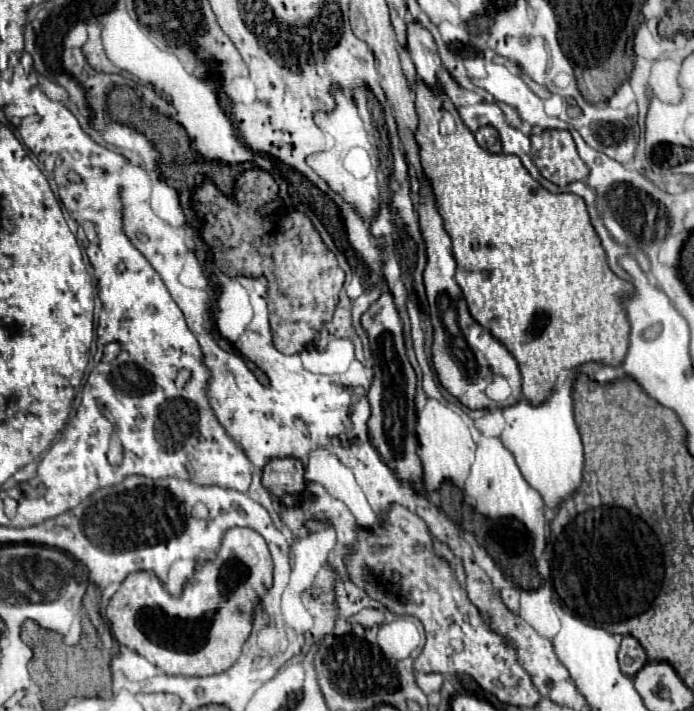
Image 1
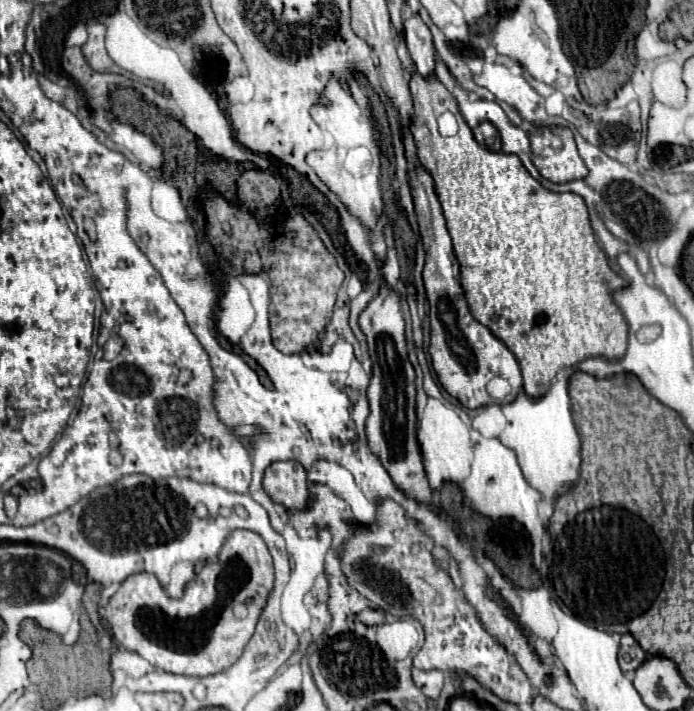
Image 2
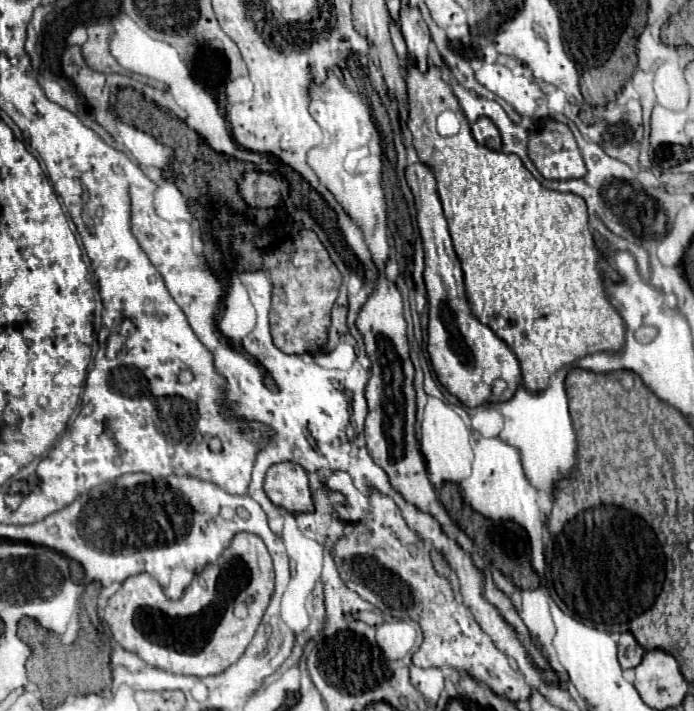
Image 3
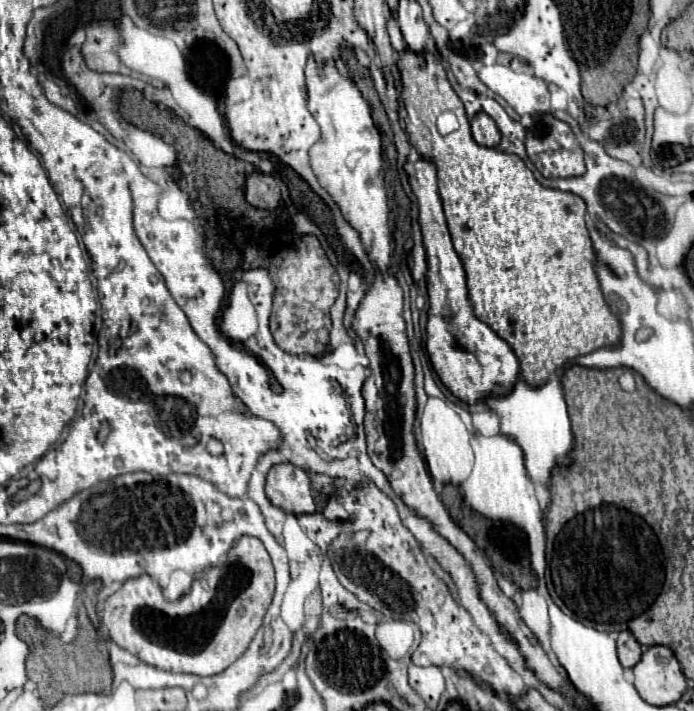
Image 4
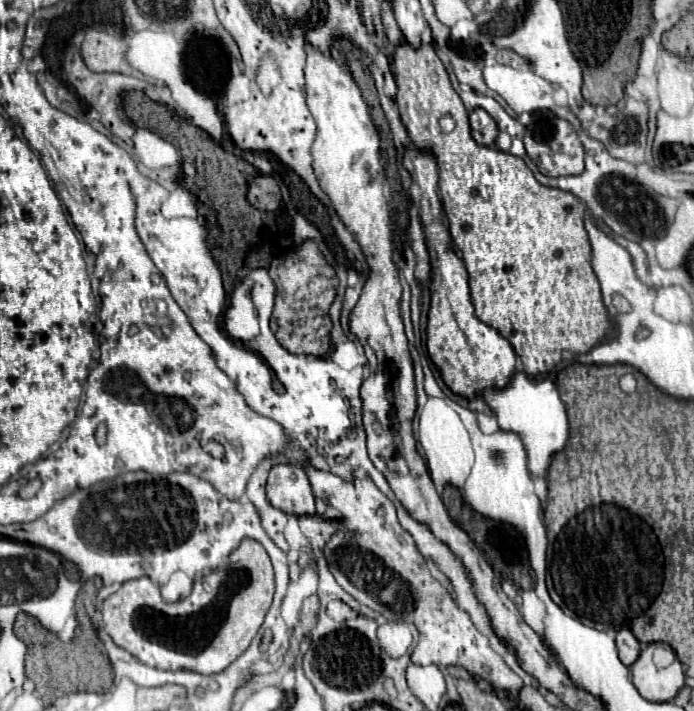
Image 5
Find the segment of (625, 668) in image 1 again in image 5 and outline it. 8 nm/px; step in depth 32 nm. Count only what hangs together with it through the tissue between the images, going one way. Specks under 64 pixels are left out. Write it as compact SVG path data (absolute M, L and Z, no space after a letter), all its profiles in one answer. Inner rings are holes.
M622 628L618 634L616 634L616 646L618 646L618 656L622 660L622 664L626 666L632 666L640 652L642 652L642 644L636 640L636 636L628 630L628 628Z

